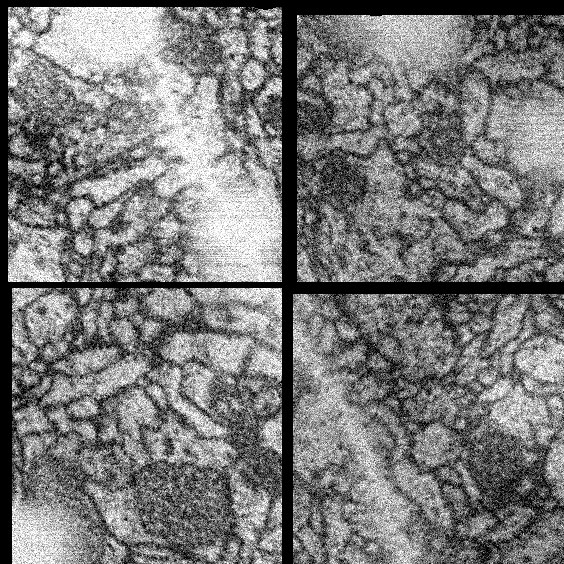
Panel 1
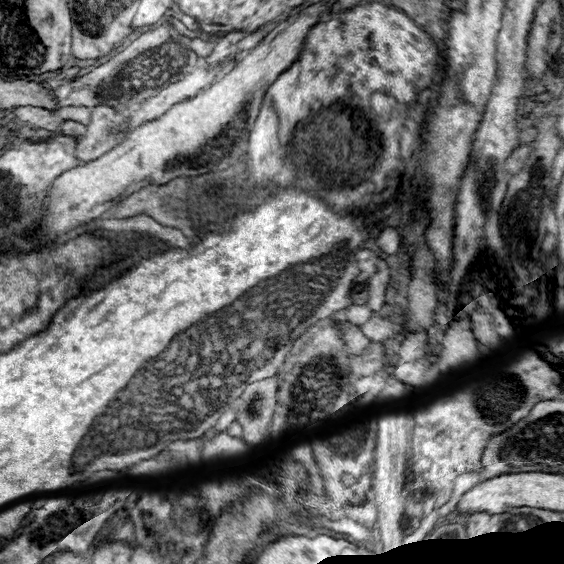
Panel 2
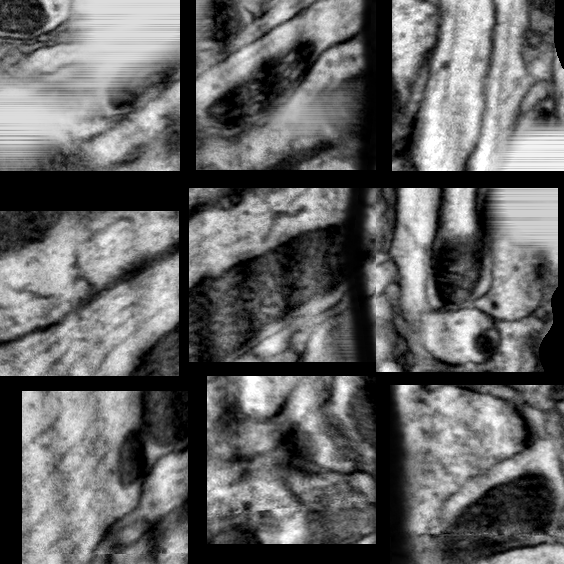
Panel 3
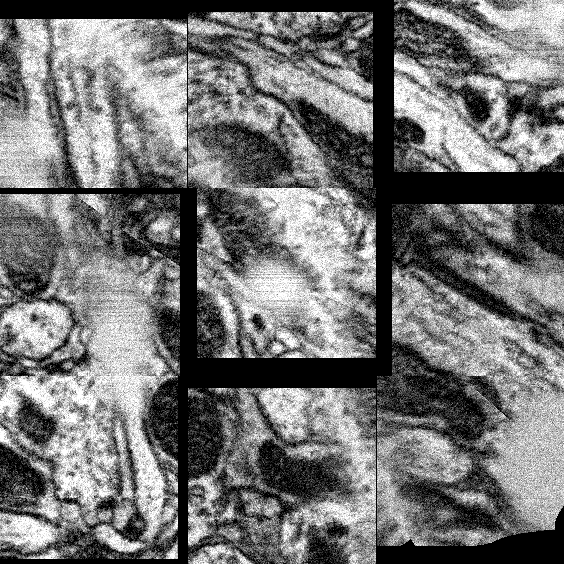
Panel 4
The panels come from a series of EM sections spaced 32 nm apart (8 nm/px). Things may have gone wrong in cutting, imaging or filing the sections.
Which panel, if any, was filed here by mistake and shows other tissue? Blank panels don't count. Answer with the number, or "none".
1

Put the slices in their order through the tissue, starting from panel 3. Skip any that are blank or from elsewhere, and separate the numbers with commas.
3, 4, 2

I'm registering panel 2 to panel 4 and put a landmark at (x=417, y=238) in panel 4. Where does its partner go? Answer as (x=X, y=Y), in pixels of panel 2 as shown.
(x=173, y=226)

